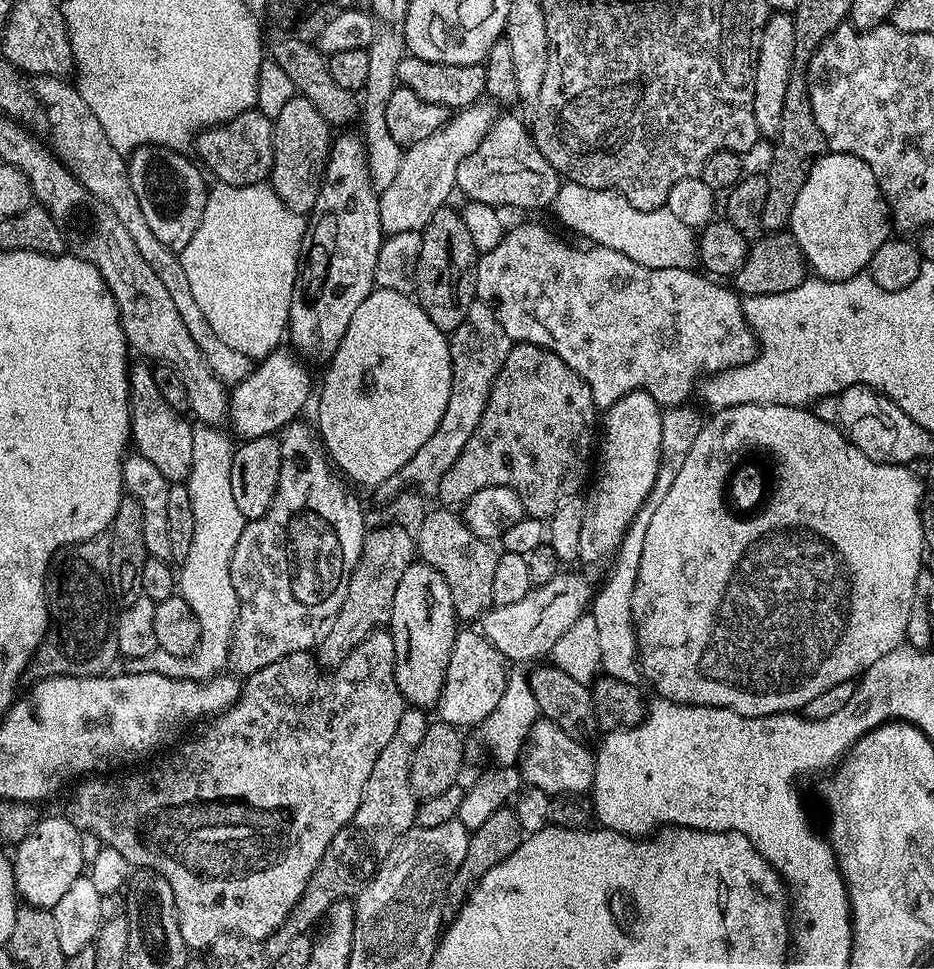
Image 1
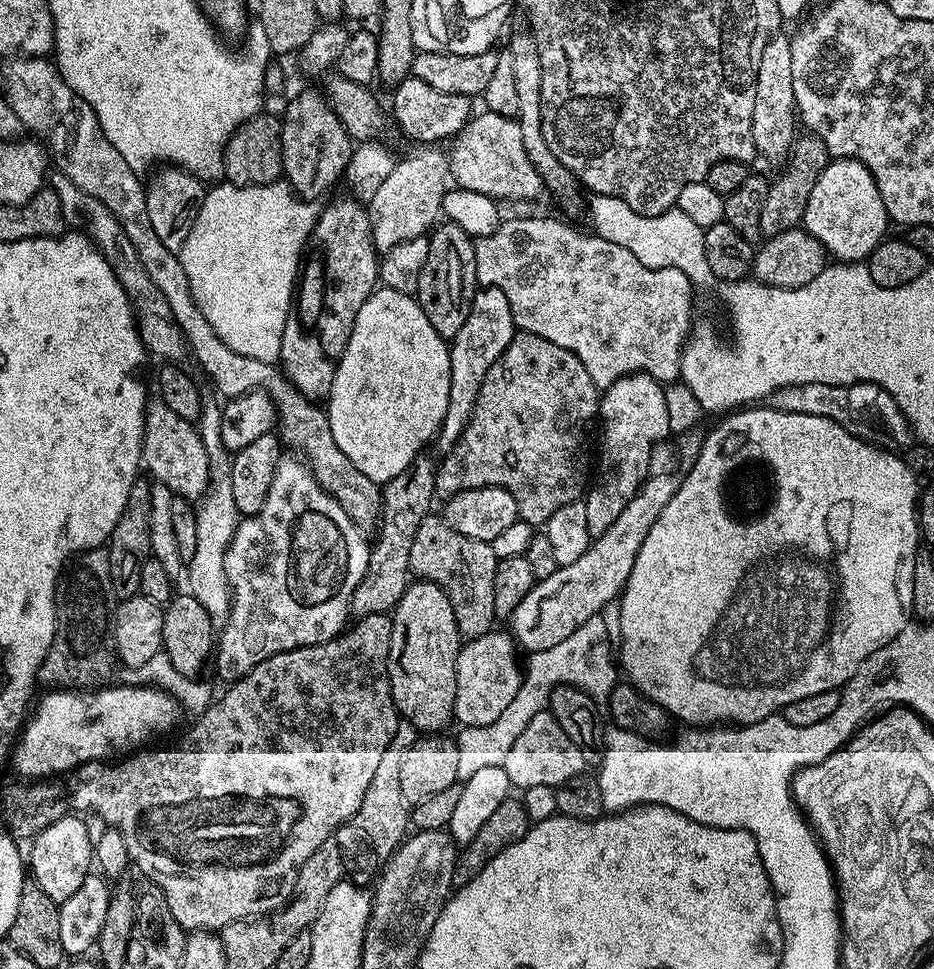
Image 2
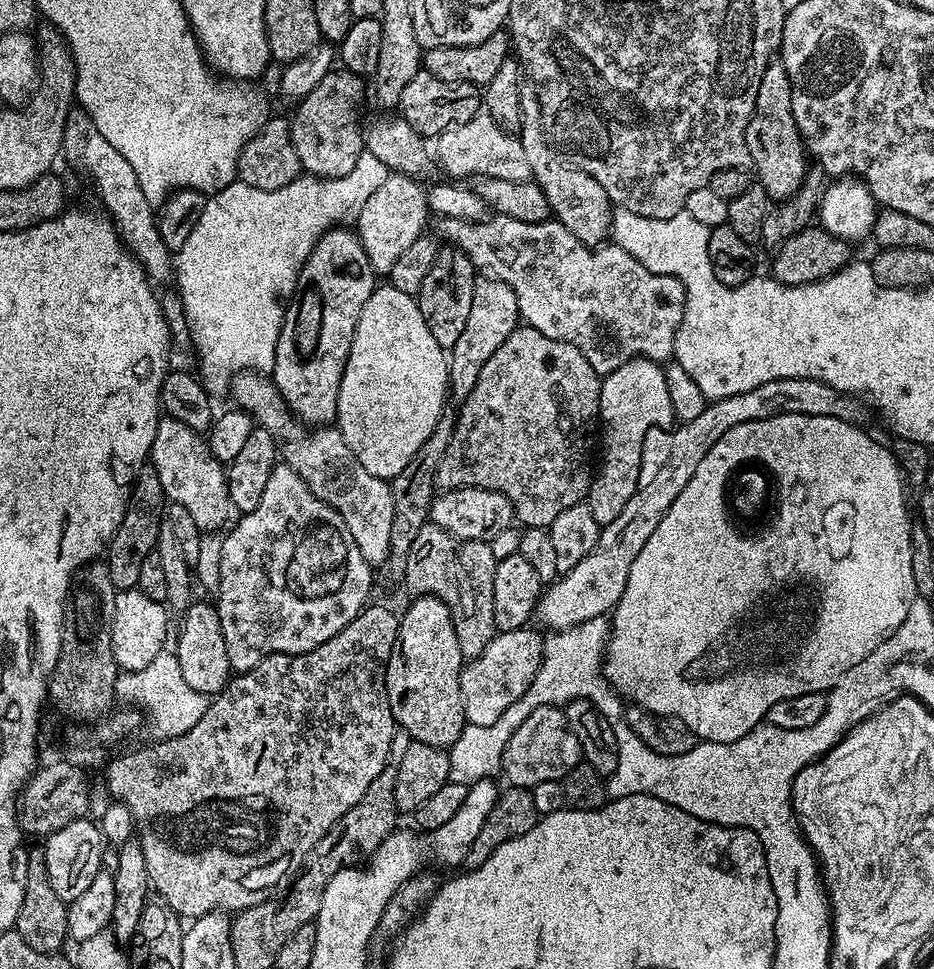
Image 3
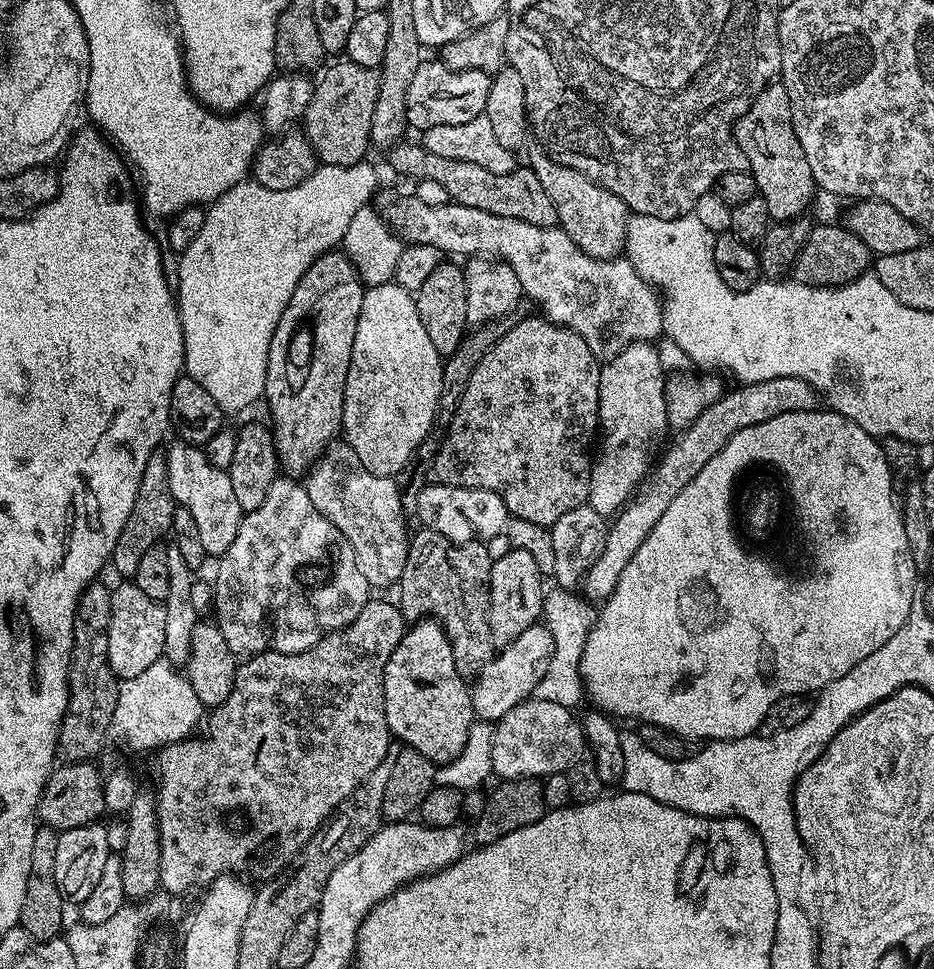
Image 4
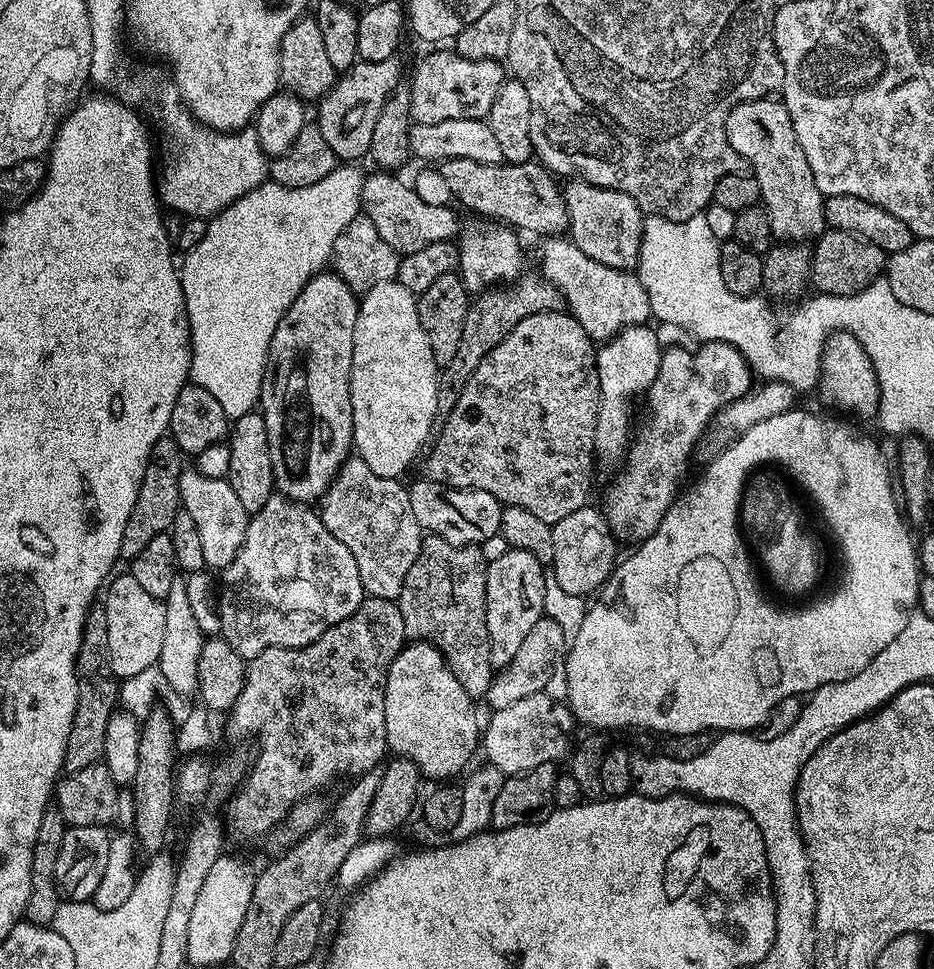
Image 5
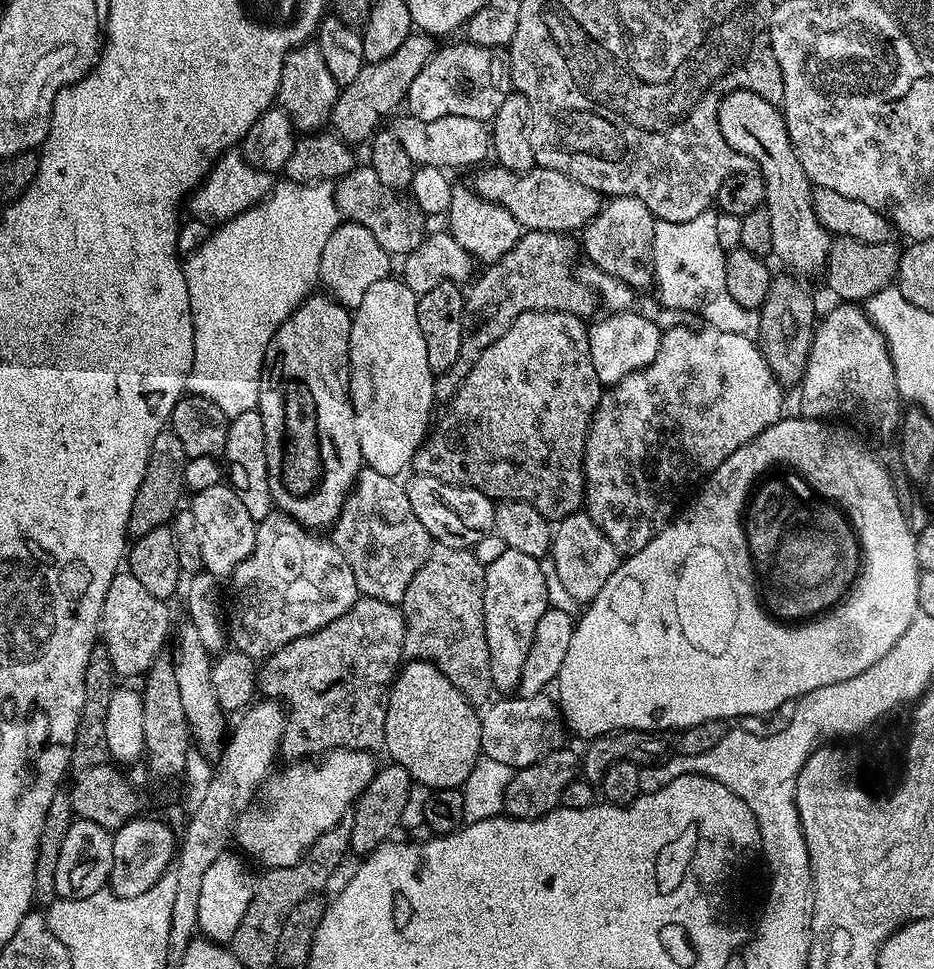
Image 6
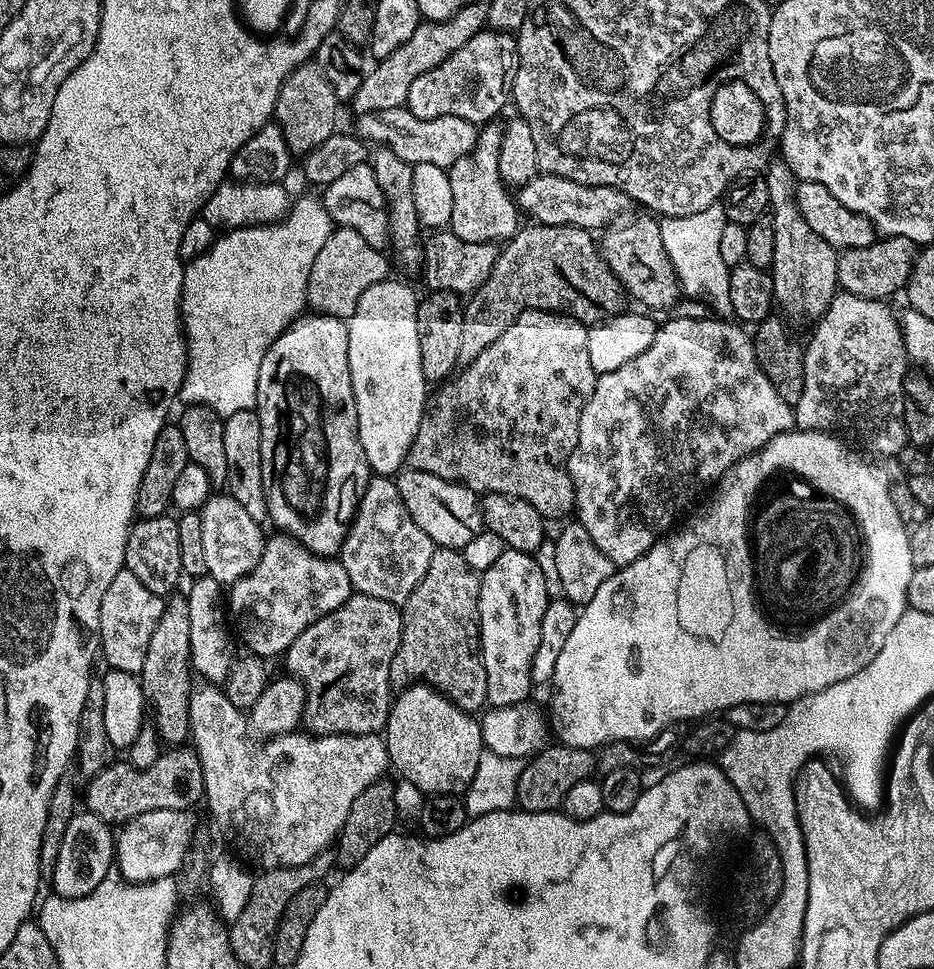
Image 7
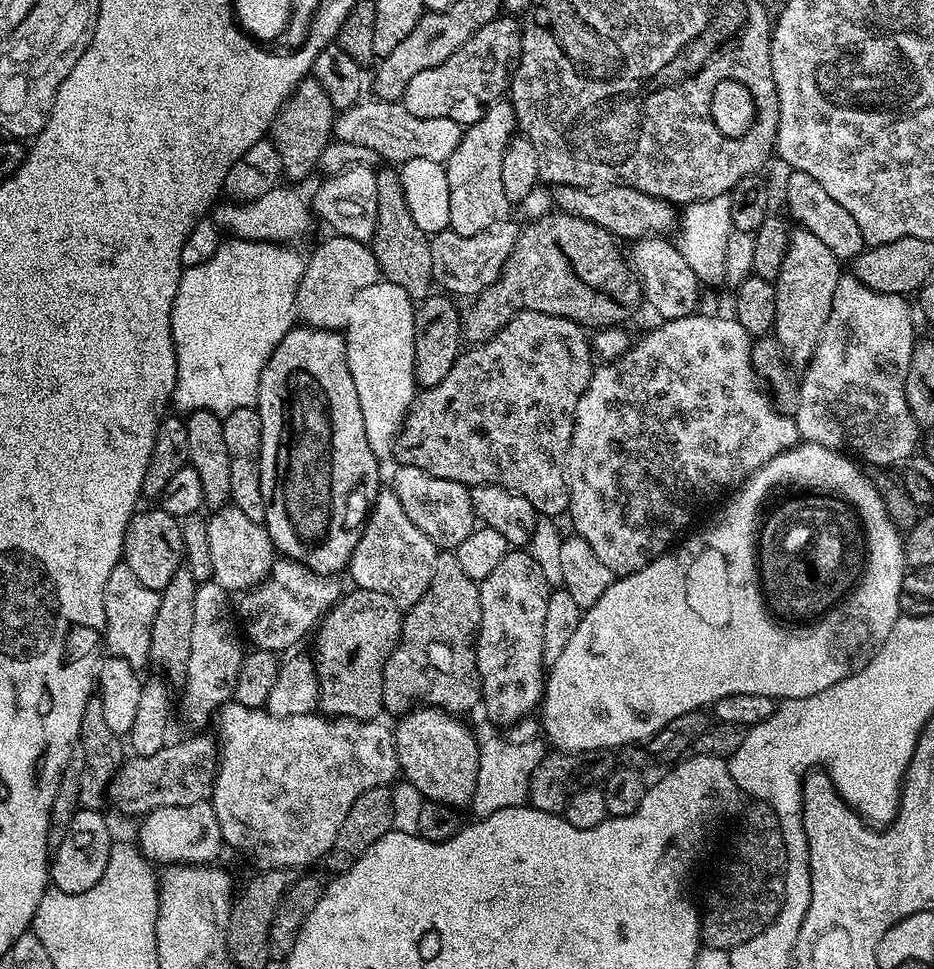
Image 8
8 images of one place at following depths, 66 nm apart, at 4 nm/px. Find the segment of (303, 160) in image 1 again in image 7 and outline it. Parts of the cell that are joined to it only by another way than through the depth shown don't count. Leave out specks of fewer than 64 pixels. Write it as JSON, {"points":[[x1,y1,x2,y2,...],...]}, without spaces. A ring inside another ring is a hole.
{"points":[[473,2,470,6,458,10,458,14,454,14,448,20,424,20,418,26,418,30,414,30,414,34,410,34,410,38,406,38,406,42,398,46,398,50,394,50,394,54,390,54,384,60,376,60,373,68,371,65,370,70,365,71,362,86,358,86,358,92,350,101,353,113,377,112,407,105,408,91,414,78,446,62,446,58,450,58,454,50,462,50,462,46,466,46,466,42,470,42,474,34,482,31,487,20,488,5,484,2]]}

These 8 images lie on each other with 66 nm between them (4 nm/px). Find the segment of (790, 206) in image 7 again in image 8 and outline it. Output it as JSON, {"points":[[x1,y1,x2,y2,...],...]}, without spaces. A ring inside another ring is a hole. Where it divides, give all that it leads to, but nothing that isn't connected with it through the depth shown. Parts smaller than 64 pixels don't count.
{"points":[[796,226,789,231,788,249,774,281,776,286,776,327,774,337,793,365,804,366,812,359,822,338,830,306,834,302,834,286,842,274,841,261,810,230]]}

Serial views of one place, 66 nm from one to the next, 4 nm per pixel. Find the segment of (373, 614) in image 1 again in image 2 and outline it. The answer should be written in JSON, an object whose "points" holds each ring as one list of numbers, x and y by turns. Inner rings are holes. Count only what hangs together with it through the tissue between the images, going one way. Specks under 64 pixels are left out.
{"points":[[421,454,414,458,414,462,409,468,402,470,402,474,398,474,398,478,390,478,390,482,383,485,380,519,378,531,375,533,377,536,376,540,374,536,370,544,366,574,362,578,358,590,354,590,351,611,353,617,361,618,379,612,391,613,408,588,410,583,410,546,414,546,414,534,418,534,418,526,422,526,424,519,433,511,432,500,434,501,436,496,436,469,437,465,434,460,432,464,428,454]]}

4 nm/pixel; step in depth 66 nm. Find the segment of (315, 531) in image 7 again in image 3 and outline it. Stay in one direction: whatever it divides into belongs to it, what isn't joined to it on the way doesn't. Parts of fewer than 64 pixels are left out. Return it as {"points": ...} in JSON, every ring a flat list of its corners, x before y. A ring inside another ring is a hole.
{"points":[[331,228,310,250,298,274,296,292,285,310,270,373,296,419,308,426,328,426,335,421,338,390,354,330,358,330,358,314,362,314,366,298,378,287,377,273,370,266,370,258,366,258,366,250,362,250,360,237,346,229]]}

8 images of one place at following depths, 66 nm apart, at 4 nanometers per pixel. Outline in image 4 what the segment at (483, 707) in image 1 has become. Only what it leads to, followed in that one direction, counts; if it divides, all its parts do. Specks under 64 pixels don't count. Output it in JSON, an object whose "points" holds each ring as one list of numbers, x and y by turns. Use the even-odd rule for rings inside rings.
{"points":[[537,622,522,630,514,642,503,645,491,662,474,677,470,688,473,713,484,722,501,720,506,713,514,710,514,706,535,693,538,682,542,682,546,670,550,670,550,658,554,658,554,638,548,625]]}

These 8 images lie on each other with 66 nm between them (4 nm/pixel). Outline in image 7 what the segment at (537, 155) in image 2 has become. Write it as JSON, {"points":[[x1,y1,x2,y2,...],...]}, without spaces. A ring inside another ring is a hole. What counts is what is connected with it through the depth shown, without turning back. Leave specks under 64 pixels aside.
{"points":[[648,214,640,215,644,216,636,216,633,220,621,218,608,225,599,235,598,247,603,260,618,277,627,295,642,304,643,309,655,312,674,305,680,298,681,290,676,271,662,243,660,220]]}

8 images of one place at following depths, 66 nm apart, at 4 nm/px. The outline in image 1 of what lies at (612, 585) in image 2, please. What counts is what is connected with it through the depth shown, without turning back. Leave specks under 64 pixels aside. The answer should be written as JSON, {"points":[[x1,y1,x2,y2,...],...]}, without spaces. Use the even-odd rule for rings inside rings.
{"points":[[561,570,554,578,550,578,550,582,535,585,532,591,526,594,526,598,521,598,519,602,510,602,510,606,489,608,478,621,478,631,504,655,505,661,536,660,532,662,540,662,552,653,554,642,558,642,558,638,562,638,562,634,566,634,566,630,570,630,570,626,574,626,574,622,578,622,578,618,585,615,593,595,594,588,591,588,586,581,580,580,578,573]]}

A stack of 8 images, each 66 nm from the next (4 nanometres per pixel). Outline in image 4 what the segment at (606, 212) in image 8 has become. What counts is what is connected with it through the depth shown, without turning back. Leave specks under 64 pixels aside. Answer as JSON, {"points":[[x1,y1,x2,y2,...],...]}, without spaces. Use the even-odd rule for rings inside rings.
{"points":[[401,142,387,149,388,164,394,171,401,172,404,176,413,176,413,181,416,182,439,182,455,203,486,210,486,214,498,214,498,218,518,218,518,222,530,222,530,226,543,228,551,228,556,224,554,202,550,202,542,182,538,182,538,174,534,174,531,168,520,166,510,174,490,174,486,166,474,166,474,162,442,158,439,154,426,151,423,143,408,143]]}

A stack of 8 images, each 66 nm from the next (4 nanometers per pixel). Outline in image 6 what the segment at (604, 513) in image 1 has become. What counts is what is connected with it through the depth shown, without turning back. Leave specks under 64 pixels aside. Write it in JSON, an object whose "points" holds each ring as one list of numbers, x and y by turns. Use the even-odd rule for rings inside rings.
{"points":[[625,310,605,315,605,320,594,323,588,330,590,342,590,358,594,362,594,370,598,374,601,385,617,384,626,374,642,370,654,362,654,354,658,354,662,328,659,328,648,316,637,310]]}

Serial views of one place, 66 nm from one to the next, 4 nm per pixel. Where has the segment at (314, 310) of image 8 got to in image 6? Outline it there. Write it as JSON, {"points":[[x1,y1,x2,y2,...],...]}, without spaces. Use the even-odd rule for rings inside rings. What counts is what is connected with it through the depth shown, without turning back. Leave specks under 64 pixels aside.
{"points":[[342,222,330,234,326,242,326,247,322,250,322,262,320,263,319,283,324,284,323,291,338,301,346,309,355,310,366,298,366,290,374,286,374,282,382,282,393,275,393,257,389,256,382,246,378,246,378,241,374,239,374,234,366,230,366,226]]}

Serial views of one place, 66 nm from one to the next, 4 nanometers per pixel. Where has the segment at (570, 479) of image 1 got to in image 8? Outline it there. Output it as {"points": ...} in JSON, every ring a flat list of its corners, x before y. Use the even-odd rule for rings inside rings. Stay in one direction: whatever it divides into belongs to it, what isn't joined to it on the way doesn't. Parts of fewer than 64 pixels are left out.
{"points":[[518,312,497,336,490,338,484,344,461,351,450,374,446,374,446,378,442,378,438,386,417,391,412,408,404,417,404,423,400,425,399,432,396,433,394,456,397,456,400,464,418,466,418,470,426,470,434,474,434,478,446,478,450,482,469,486,497,484,506,490,522,494,522,498,526,498,526,502,530,502,530,506,534,506,541,517,560,518,560,515,563,517,568,511,568,487,564,463,576,421,578,398,582,398,582,394,588,389,588,383,594,371,592,360,594,361,594,348,590,343,589,333,575,320,567,320,565,316,555,316,545,312]]}

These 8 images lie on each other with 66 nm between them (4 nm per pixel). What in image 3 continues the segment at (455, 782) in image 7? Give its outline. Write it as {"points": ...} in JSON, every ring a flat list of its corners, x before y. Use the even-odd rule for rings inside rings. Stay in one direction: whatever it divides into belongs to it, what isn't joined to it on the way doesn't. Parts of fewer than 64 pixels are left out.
{"points":[[416,596,413,604,409,606,400,616,400,625,396,641,392,647,392,653,386,666,386,694,390,702,390,710,394,714,399,731,408,733,409,737,418,742,426,742,426,746,438,746,445,750,451,748,454,742,458,742,458,734,462,734,466,723,464,718,464,707,462,706,462,694,460,693,460,671,464,669,466,658,458,646,458,634,454,634,454,622,450,610,436,596]]}

